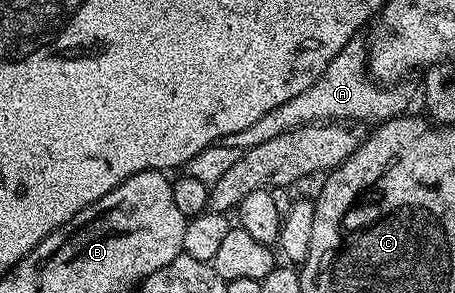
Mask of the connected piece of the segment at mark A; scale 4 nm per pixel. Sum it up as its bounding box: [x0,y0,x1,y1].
[223,38,410,150]

